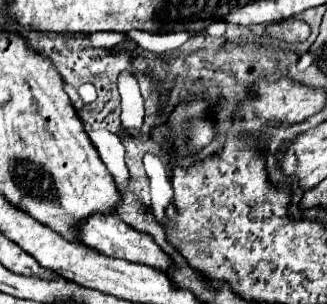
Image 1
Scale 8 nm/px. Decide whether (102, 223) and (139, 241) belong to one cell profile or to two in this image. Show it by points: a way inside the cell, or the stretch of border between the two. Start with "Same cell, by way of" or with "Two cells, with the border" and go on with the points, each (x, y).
Same cell, by way of (122, 237), (135, 239)

